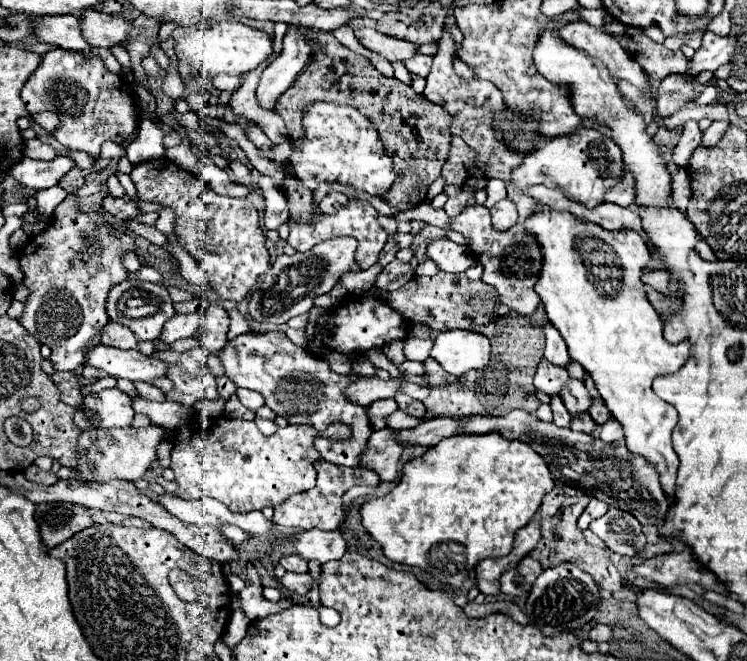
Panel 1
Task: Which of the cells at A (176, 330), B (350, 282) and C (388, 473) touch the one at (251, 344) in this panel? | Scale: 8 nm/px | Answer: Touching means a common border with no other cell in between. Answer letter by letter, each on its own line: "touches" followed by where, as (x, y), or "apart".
A: apart
B: apart
C: touches (364, 447)

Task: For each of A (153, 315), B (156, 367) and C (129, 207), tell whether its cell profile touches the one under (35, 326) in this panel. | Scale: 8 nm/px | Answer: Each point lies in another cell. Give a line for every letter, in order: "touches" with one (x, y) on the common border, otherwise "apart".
A: touches (107, 296)
B: touches (88, 351)
C: touches (109, 214)

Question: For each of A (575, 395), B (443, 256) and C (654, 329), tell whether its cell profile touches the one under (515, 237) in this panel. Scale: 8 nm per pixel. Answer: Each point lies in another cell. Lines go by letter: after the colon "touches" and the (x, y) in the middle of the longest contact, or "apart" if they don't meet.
A: apart
B: touches (472, 254)
C: touches (541, 262)

